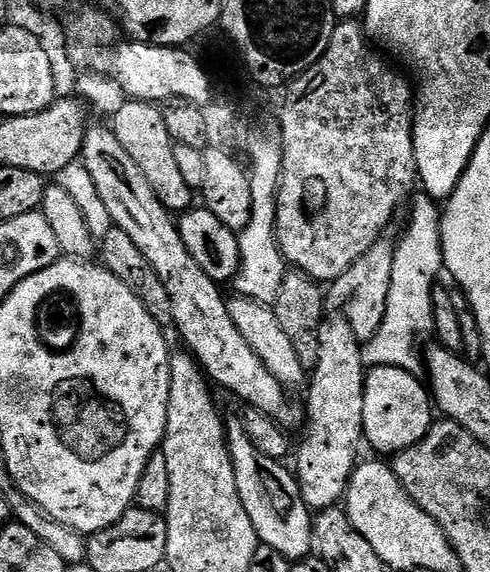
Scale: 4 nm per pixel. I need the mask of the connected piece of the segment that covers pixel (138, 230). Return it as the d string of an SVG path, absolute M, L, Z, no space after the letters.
M89 127L85 131L82 163L86 166L86 170L94 182L94 190L98 190L98 198L102 198L106 210L110 210L113 225L121 228L133 240L134 246L138 246L138 250L142 250L142 258L146 258L146 262L150 262L150 266L154 266L154 274L158 274L158 278L162 278L162 286L166 286L166 294L170 294L172 324L180 331L180 336L184 339L183 347L195 357L207 379L213 385L221 384L226 391L233 392L240 400L245 400L245 405L248 408L256 408L285 430L292 430L299 420L300 424L301 409L299 412L284 397L285 385L280 384L278 378L274 378L274 374L270 374L270 370L266 370L266 366L258 358L258 354L254 354L254 350L250 350L250 346L242 338L238 326L234 326L234 322L230 318L228 300L220 293L223 292L221 285L217 284L215 280L211 280L206 274L206 270L202 270L202 266L198 266L198 262L194 262L194 258L190 258L190 254L186 250L186 242L182 242L180 237L180 230L173 213L164 208L162 202L158 202L154 190L150 190L150 182L146 182L146 178L142 178L142 170L138 170L138 166L134 166L134 158L130 158L130 154L126 154L126 150L122 150L122 142L118 142L111 127Z

